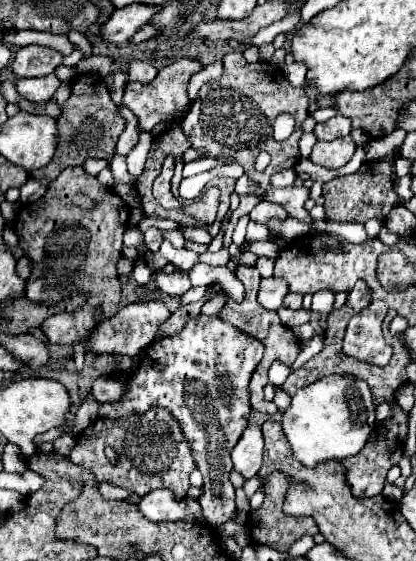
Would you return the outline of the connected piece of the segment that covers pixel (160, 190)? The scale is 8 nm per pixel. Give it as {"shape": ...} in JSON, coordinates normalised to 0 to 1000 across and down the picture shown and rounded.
{"shape":[[[399,278],[389,307],[380,310],[375,324],[370,324],[370,353],[394,367],[394,371],[428,371],[428,353],[413,349],[409,342],[409,321],[418,310],[418,278]]]}

